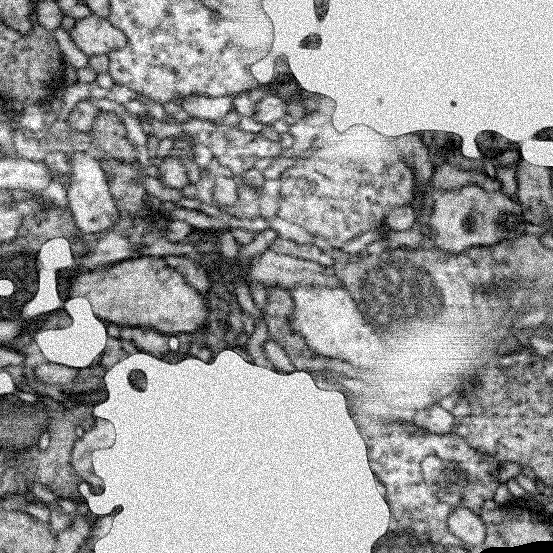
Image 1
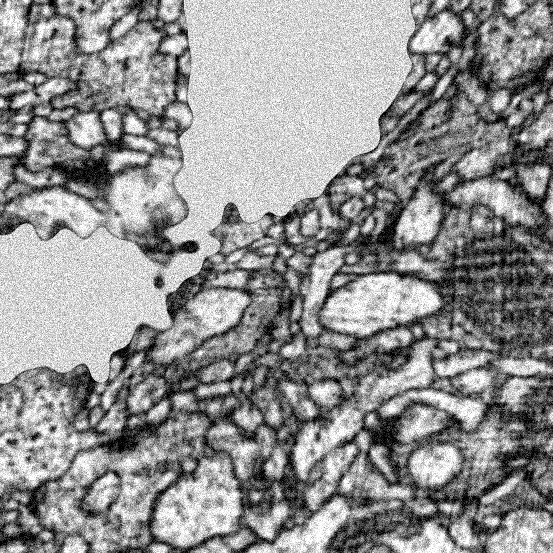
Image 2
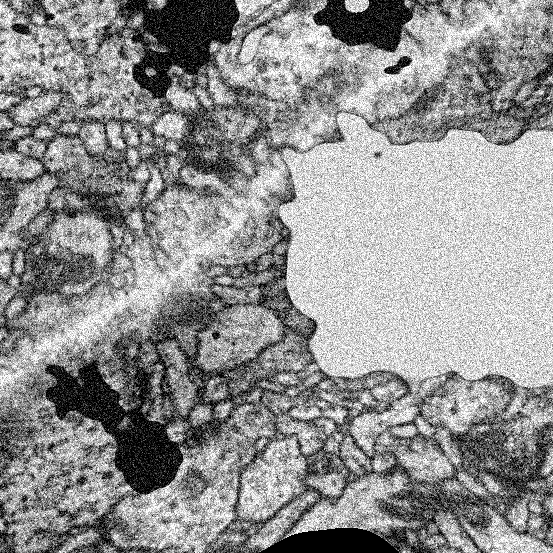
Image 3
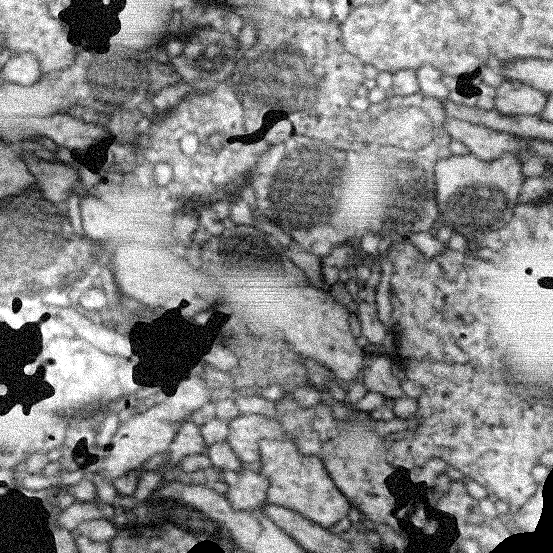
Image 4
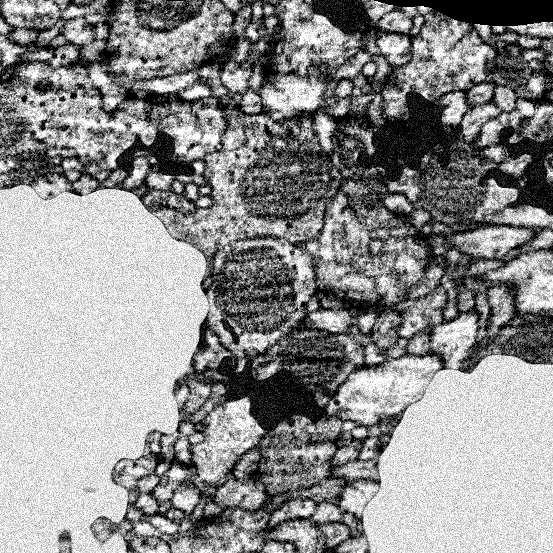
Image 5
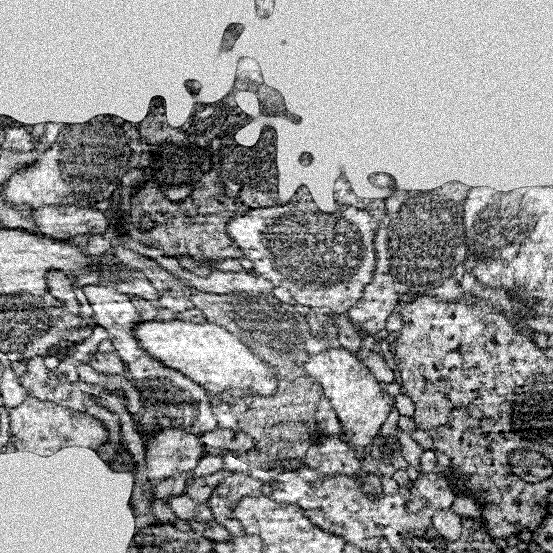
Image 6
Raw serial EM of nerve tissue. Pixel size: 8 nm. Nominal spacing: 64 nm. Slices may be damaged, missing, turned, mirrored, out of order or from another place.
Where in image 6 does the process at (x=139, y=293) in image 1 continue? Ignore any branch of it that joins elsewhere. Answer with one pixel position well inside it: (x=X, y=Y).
(x=207, y=353)

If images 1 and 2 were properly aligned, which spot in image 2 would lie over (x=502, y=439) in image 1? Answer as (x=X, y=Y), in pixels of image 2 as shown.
(x=35, y=461)

